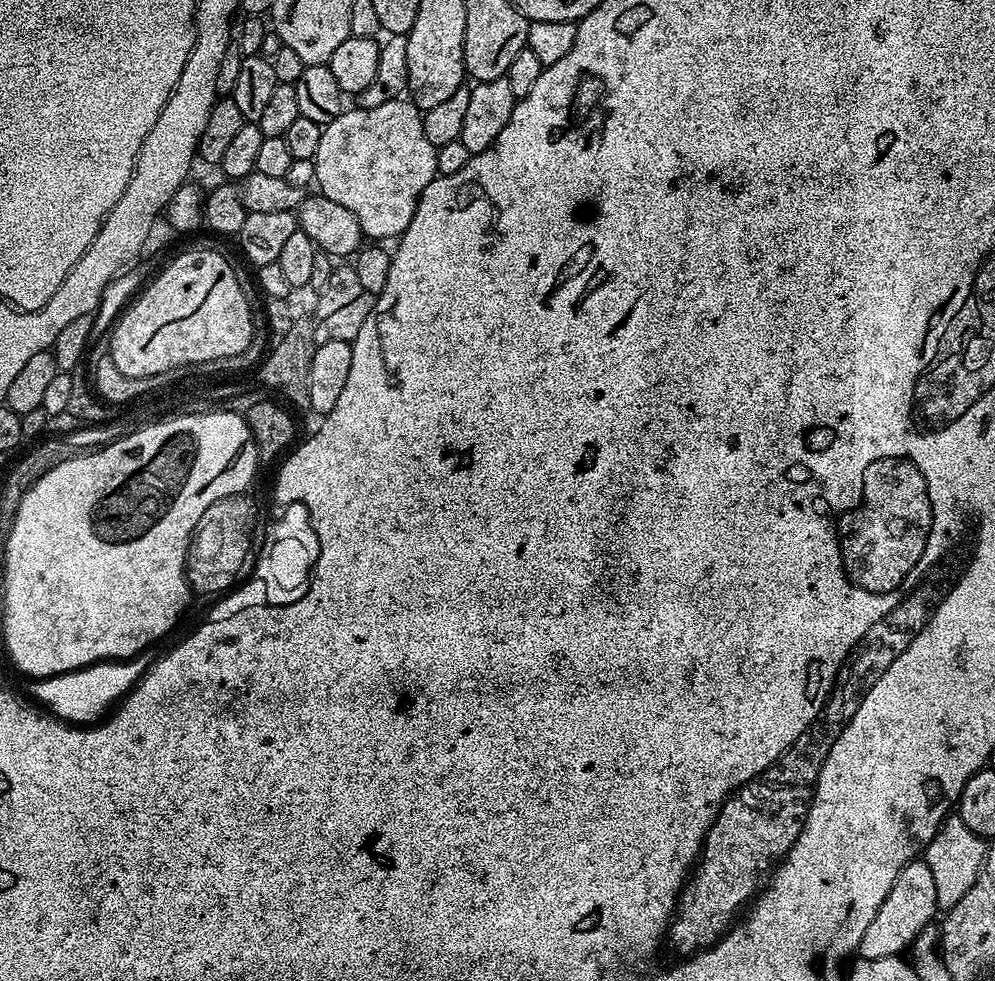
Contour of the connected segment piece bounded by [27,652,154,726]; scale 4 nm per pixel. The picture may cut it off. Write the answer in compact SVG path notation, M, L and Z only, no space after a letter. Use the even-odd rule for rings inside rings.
M147 652L136 664L128 664L126 668L122 668L122 666L104 666L104 656L96 656L96 660L84 660L84 664L78 666L72 664L72 670L60 668L60 672L29 679L28 692L37 700L35 701L37 705L45 704L40 706L47 709L53 717L73 726L88 726L99 721L117 701L132 691L136 681L148 671L153 660L153 653Z

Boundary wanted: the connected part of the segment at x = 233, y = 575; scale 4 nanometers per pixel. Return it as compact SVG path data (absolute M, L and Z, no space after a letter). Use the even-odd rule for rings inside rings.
M251 495L227 496L214 506L209 506L198 518L198 526L192 532L192 541L188 544L188 559L186 561L186 575L188 587L196 592L224 592L232 588L248 571L253 571L257 563L256 554L256 504L251 500Z

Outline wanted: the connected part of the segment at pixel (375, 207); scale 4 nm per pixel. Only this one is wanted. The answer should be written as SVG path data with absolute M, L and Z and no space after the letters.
M401 98L399 100L391 100L382 106L374 106L373 108L361 108L352 106L341 112L340 116L334 118L329 124L323 125L324 133L322 134L322 142L318 142L318 154L316 155L316 178L314 181L319 195L330 198L330 202L338 202L338 206L346 206L346 210L350 210L354 214L354 218L358 218L358 226L362 226L365 237L372 242L388 242L384 240L395 241L410 226L410 218L414 218L414 210L420 201L422 190L426 190L426 186L430 186L430 182L436 179L438 173L436 171L436 150L435 146L430 142L426 142L426 134L424 133L424 118L421 109L412 103L411 99Z

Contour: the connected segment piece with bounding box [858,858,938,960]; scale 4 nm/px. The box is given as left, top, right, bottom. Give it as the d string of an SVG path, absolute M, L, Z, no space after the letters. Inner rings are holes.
M924 858L911 860L898 878L894 878L894 886L890 886L886 902L878 906L878 914L874 914L870 926L866 926L866 934L862 934L858 949L859 955L865 960L873 960L907 953L924 927L937 919L937 902L937 887L934 886L930 866Z

